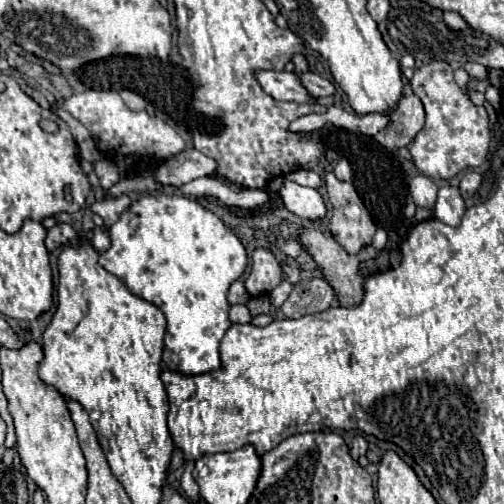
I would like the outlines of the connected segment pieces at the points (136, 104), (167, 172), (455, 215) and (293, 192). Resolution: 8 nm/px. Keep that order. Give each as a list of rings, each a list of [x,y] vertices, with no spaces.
[[[125,91],[125,93],[121,93],[121,97],[123,97],[123,101],[125,101],[125,105],[129,107],[129,109],[133,109],[133,111],[143,111],[145,109],[145,99],[139,95],[139,93],[135,93],[135,91]]]
[[[187,147],[181,153],[177,153],[173,159],[163,161],[159,165],[157,179],[165,185],[181,187],[183,183],[189,183],[197,177],[215,175],[215,169],[217,169],[217,163],[213,159],[209,159],[207,155],[199,153],[193,147]]]
[[[455,185],[441,187],[435,201],[435,217],[447,225],[459,225],[465,213],[465,201]]]
[[[285,181],[279,193],[283,197],[285,207],[305,221],[317,221],[317,219],[325,217],[325,213],[327,213],[323,195],[317,189],[303,187],[293,181]]]

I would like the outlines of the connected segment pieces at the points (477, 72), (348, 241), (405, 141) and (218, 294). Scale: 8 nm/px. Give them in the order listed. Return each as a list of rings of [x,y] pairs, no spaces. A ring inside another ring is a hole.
[[[465,63],[463,65],[465,71],[469,73],[469,77],[475,77],[479,81],[485,81],[489,75],[489,69],[485,69],[485,65],[477,65],[477,63]]]
[[[327,173],[325,187],[333,205],[329,231],[347,253],[359,253],[363,247],[371,245],[377,230],[375,221],[351,181],[339,181],[333,173]]]
[[[409,93],[399,99],[389,125],[385,129],[381,129],[375,135],[375,139],[389,151],[399,149],[399,147],[407,147],[413,141],[413,137],[421,131],[423,123],[425,123],[423,103],[417,95]]]
[[[165,193],[143,195],[139,201],[135,201],[129,211],[125,211],[109,229],[109,237],[111,249],[99,255],[99,263],[109,273],[119,277],[133,295],[157,305],[167,317],[163,365],[185,375],[201,375],[211,369],[219,369],[219,343],[225,331],[231,327],[227,317],[227,291],[229,285],[239,279],[247,267],[247,253],[241,241],[221,223],[213,211],[201,207],[195,199]]]

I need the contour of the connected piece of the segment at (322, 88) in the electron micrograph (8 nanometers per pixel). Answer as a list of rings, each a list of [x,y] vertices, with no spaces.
[[[307,71],[307,73],[301,73],[301,83],[305,85],[305,89],[313,95],[313,97],[329,97],[329,95],[335,95],[335,85],[323,77],[319,77],[317,73],[313,71]]]

